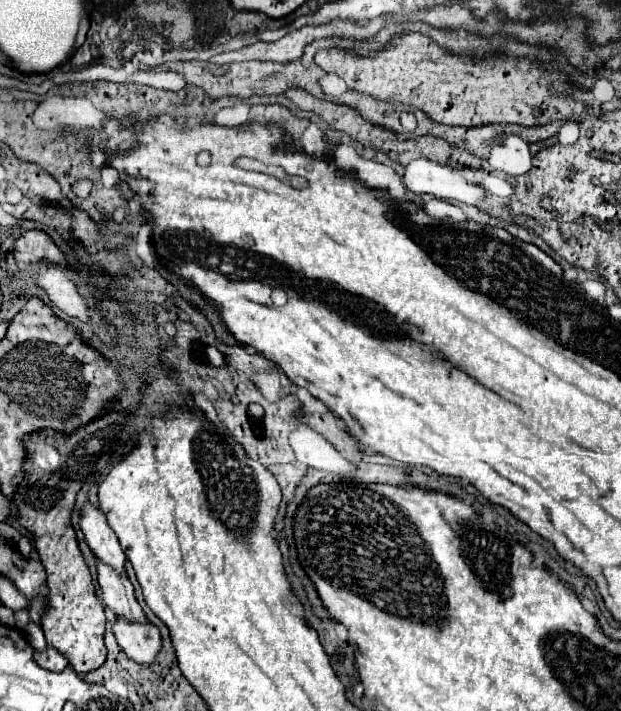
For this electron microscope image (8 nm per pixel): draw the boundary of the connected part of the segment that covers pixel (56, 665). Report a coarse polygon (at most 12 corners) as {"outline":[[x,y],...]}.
{"outline":[[47,646],[35,652],[39,666],[51,672],[61,672],[69,666],[67,658]]}

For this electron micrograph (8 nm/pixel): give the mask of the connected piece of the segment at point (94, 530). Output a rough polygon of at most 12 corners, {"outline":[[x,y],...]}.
{"outline":[[83,508],[81,530],[95,556],[125,574],[127,558],[105,514]]}

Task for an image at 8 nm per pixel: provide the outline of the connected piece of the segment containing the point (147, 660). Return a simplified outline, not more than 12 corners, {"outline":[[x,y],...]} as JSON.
{"outline":[[117,618],[113,632],[133,662],[155,664],[163,646],[157,626]]}

